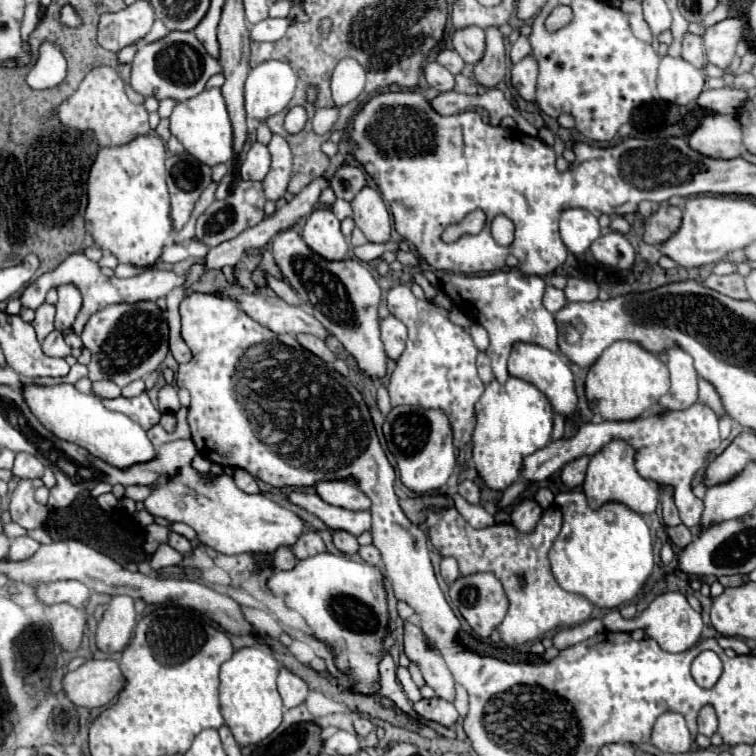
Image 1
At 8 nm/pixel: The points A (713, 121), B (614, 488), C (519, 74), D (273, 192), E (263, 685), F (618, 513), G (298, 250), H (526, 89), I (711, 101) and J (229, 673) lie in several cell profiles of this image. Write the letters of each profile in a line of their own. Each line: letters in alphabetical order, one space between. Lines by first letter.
A
B
C H
D
E J
F
G
I

